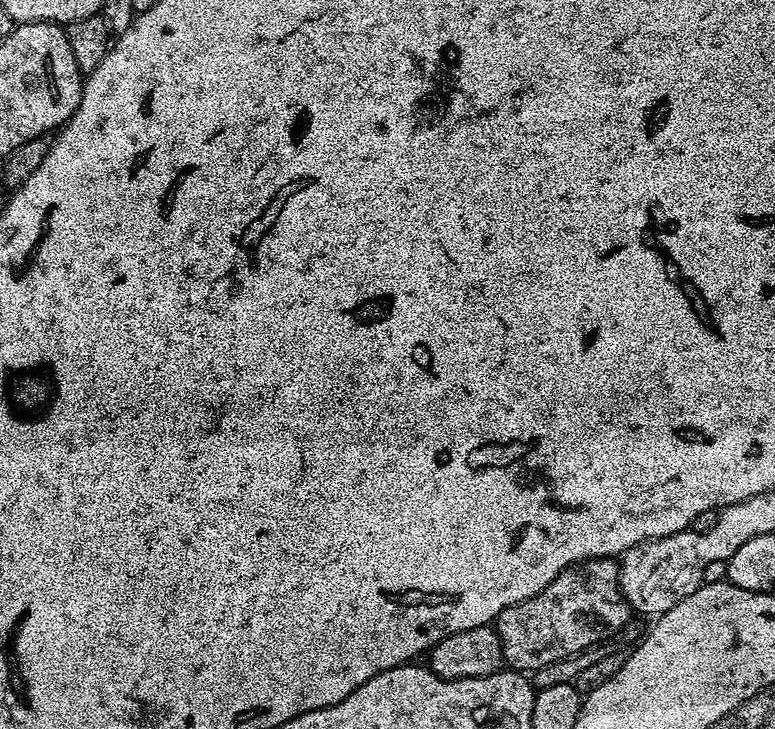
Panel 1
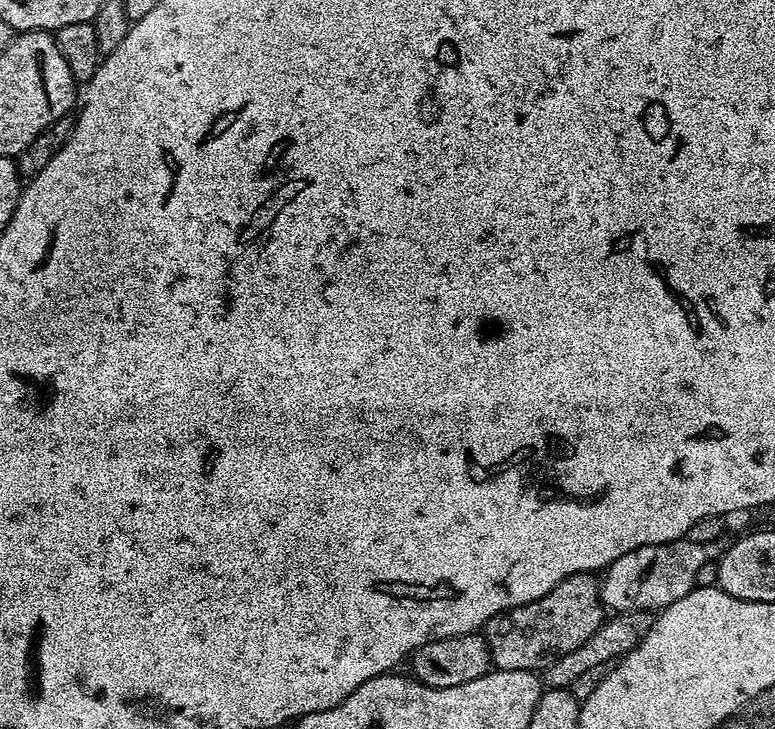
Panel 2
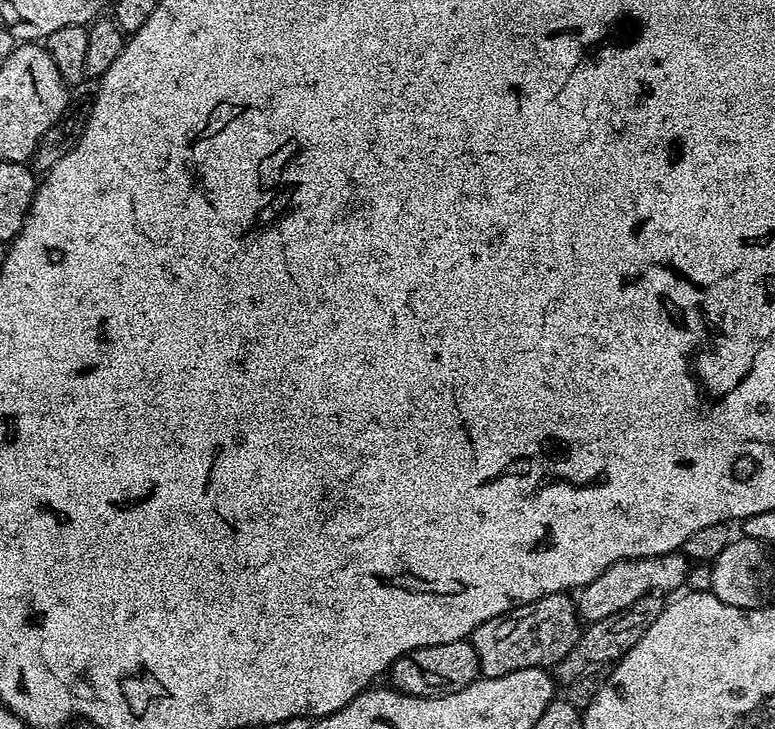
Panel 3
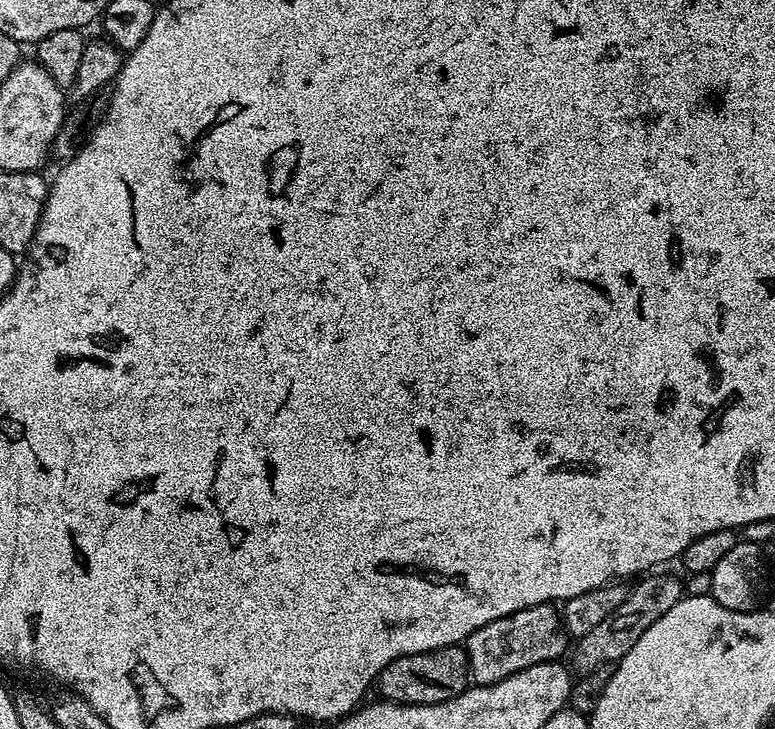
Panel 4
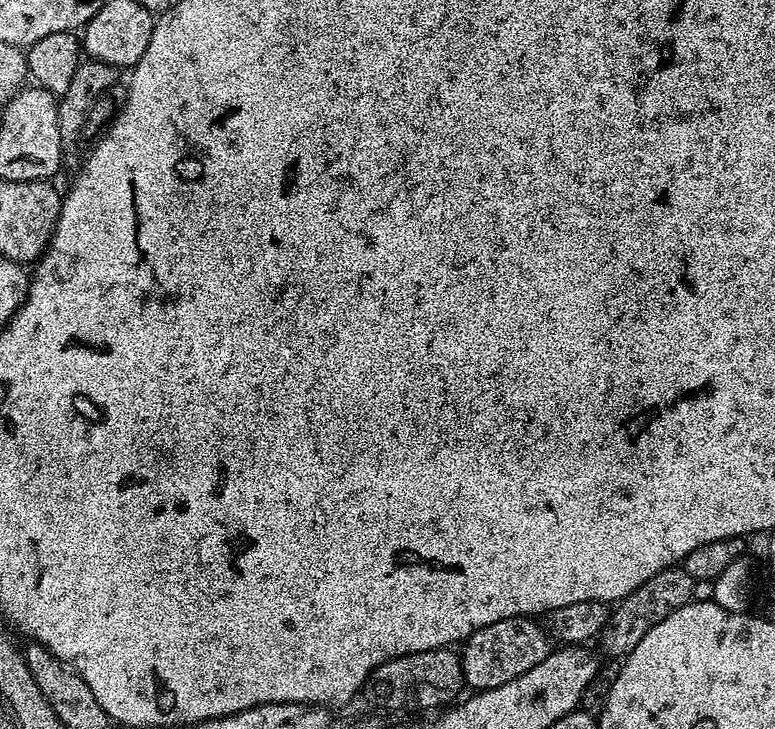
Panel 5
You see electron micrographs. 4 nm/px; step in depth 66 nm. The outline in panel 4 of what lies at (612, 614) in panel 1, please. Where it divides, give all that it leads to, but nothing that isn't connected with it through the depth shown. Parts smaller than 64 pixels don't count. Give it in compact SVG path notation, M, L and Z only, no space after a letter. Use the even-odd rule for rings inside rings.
M550 604L530 606L506 618L498 618L468 636L468 671L476 684L502 682L502 678L518 674L518 670L526 670L526 666L560 660L563 652L567 653L569 648L570 637L564 628L561 613Z

